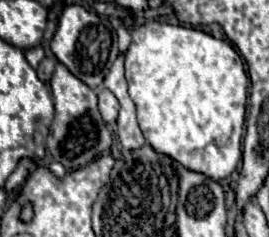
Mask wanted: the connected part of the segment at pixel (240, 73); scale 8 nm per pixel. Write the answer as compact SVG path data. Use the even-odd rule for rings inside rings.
M149 20L131 32L131 44L125 54L125 78L129 84L129 96L137 106L141 132L157 152L163 152L185 168L201 172L213 180L231 176L241 160L249 78L239 52L229 42L213 38L203 30Z

